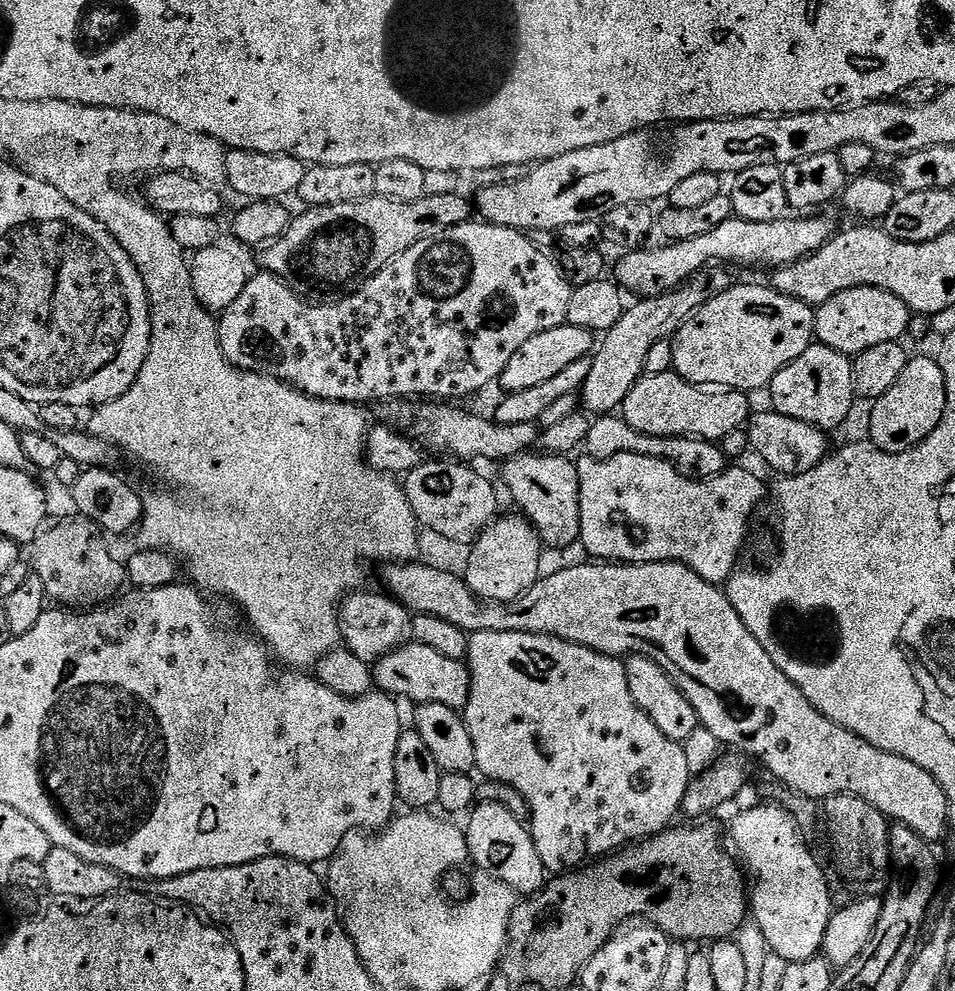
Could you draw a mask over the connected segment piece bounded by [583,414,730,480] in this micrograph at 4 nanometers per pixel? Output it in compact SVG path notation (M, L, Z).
M600 414L591 421L583 447L587 455L595 460L609 460L618 454L642 454L650 458L662 458L675 466L676 471L697 480L709 480L729 467L730 460L724 457L719 443L711 440L697 440L695 436L651 436L634 430L620 414Z

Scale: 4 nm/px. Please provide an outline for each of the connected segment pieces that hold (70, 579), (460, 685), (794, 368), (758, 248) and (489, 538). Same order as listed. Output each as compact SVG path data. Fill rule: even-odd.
M79 514L71 515L44 521L30 545L30 568L34 575L42 578L42 586L46 586L49 601L56 603L57 600L60 603L57 605L68 610L96 610L121 595L120 587L125 587L126 584L126 568L121 561L120 564L116 561L115 554L108 549L108 544L104 541L105 533L94 521Z
M415 642L404 644L377 660L372 668L372 678L379 691L393 698L413 700L416 706L441 704L457 710L467 706L472 685L472 675L465 661L446 658L431 646Z
M819 342L811 344L794 362L778 370L770 385L771 392L771 407L775 411L821 430L838 427L851 414L852 403L858 400L852 381L852 360Z
M800 214L793 218L775 220L774 222L750 222L733 218L722 222L722 226L717 226L715 230L710 230L710 234L701 234L698 238L689 240L678 240L669 243L666 247L656 248L649 246L641 248L638 252L626 252L619 257L620 265L616 268L615 279L625 293L631 294L636 298L647 298L650 296L661 296L667 292L673 292L682 284L688 283L688 279L698 270L709 266L737 266L736 264L748 264L753 260L756 264L765 264L768 270L781 268L783 264L792 264L796 260L804 260L810 254L822 250L826 242L830 242L838 231L838 225L828 214Z
M501 515L493 520L471 545L472 553L468 556L468 569L463 569L462 575L470 590L481 600L494 604L509 604L526 590L530 590L530 586L534 586L542 575L541 538L523 515L516 515Z

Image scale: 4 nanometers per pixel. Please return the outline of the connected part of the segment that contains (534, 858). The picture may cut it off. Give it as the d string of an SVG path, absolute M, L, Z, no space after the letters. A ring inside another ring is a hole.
M477 803L471 809L472 821L466 824L466 835L468 838L468 855L471 863L481 868L485 877L502 882L506 887L517 894L535 894L544 887L546 873L542 858L538 858L538 850L532 841L532 833L504 804L483 804Z

